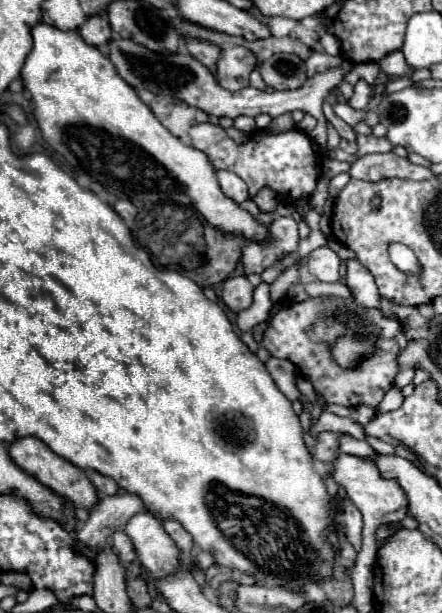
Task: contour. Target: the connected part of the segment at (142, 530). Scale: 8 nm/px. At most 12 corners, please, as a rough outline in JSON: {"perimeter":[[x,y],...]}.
{"perimeter":[[137,513],[125,533],[149,575],[177,571],[177,547],[155,515]]}

